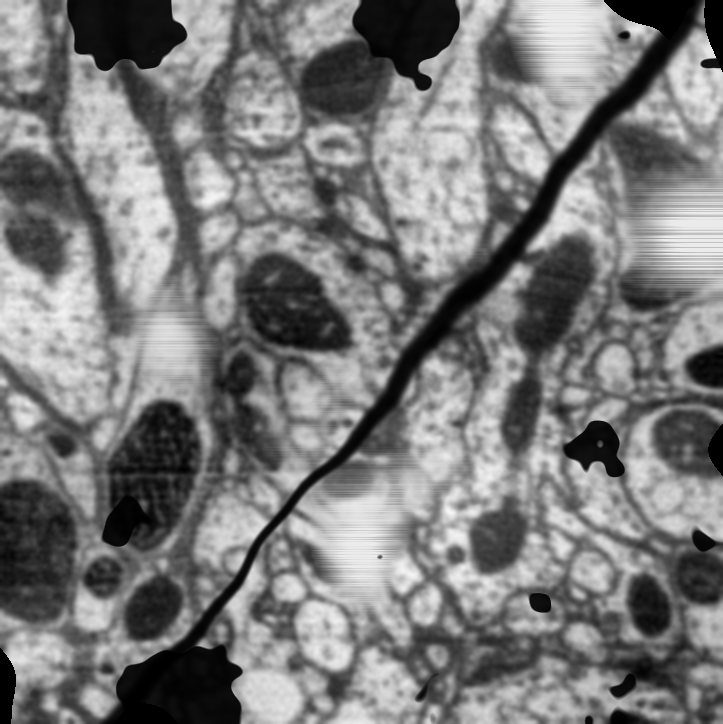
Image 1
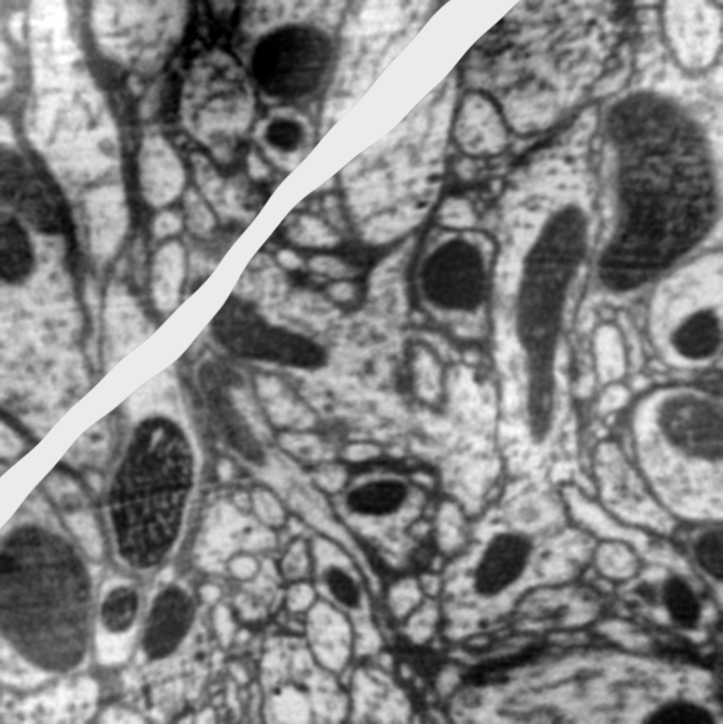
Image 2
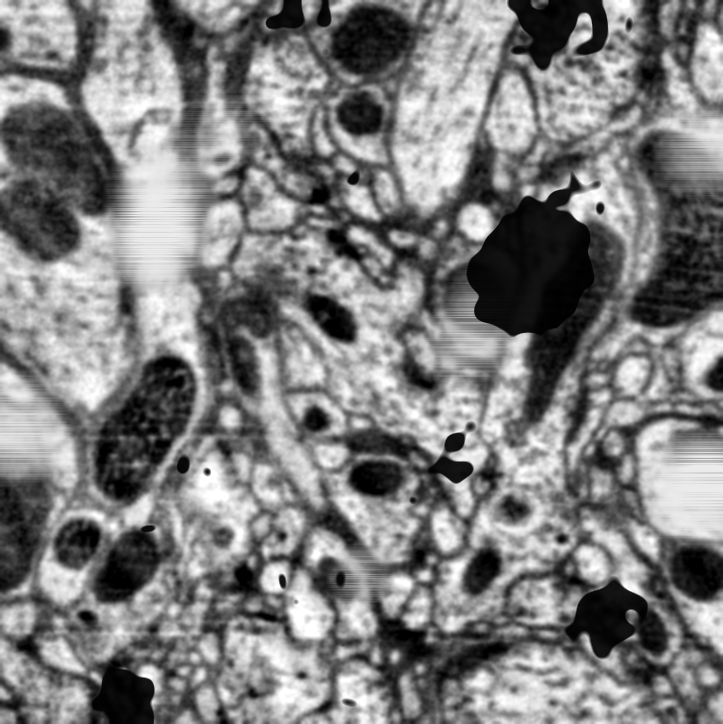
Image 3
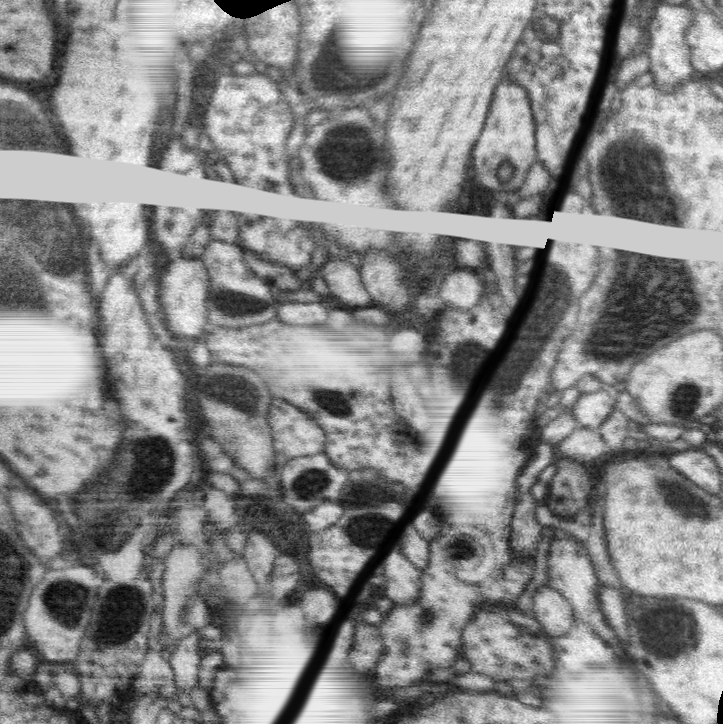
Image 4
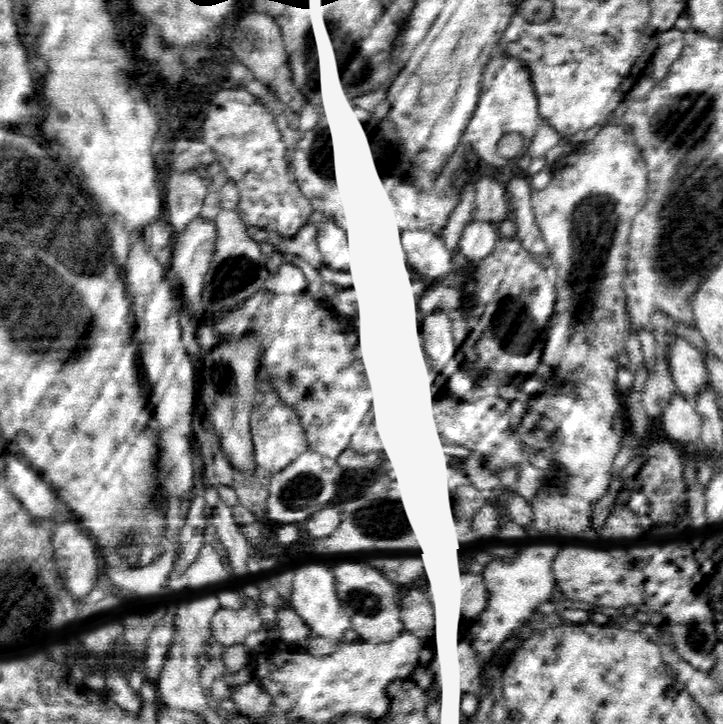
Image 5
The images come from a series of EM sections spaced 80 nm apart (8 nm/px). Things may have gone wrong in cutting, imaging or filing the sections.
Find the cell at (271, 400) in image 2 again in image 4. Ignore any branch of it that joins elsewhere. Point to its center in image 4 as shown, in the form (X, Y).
(297, 436)

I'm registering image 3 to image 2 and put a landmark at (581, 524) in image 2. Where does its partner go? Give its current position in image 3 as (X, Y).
(562, 529)

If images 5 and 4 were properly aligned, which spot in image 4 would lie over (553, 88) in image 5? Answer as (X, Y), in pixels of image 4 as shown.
(555, 115)

